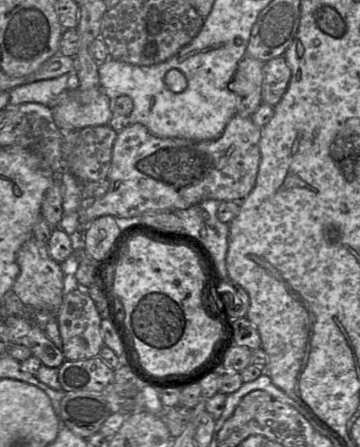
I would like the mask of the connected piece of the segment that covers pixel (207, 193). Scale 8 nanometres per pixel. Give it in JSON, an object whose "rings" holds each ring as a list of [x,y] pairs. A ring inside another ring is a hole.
{"rings":[[[234,115],[221,136],[215,140],[192,141],[182,138],[159,138],[139,123],[131,124],[117,133],[107,179],[109,189],[105,195],[89,200],[81,209],[81,231],[94,219],[111,215],[115,218],[139,217],[147,211],[176,211],[187,209],[204,200],[240,202],[255,185],[259,163],[261,128],[250,117]]]}

